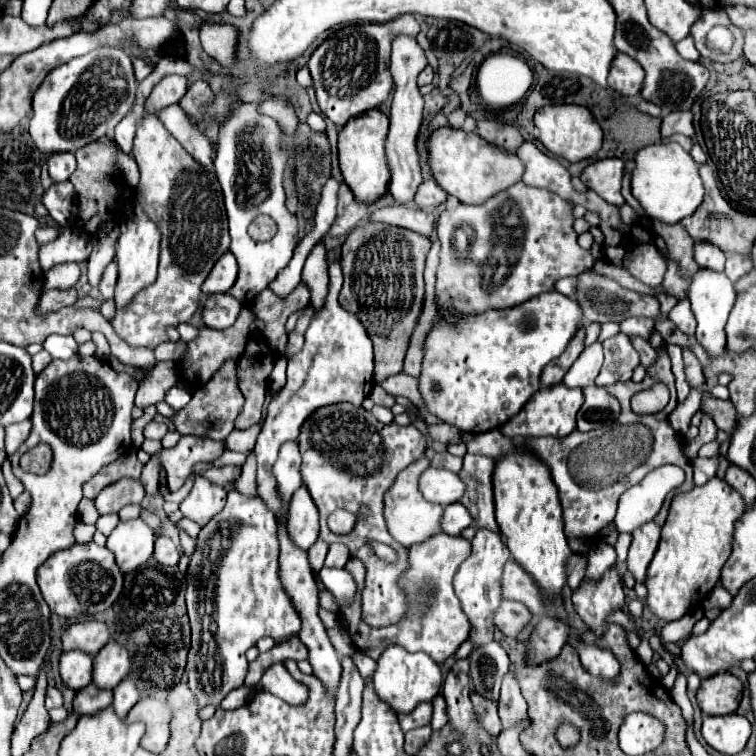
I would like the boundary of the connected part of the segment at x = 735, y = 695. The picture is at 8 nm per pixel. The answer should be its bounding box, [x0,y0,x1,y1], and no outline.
[697,673,743,715]

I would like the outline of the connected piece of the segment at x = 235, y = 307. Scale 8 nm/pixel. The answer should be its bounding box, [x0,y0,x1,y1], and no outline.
[203,295,243,329]

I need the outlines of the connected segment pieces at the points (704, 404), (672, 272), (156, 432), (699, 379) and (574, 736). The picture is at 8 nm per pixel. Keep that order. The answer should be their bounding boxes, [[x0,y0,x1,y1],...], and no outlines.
[[701,391,737,433],[663,259,691,299],[143,421,167,441],[683,349,705,385],[557,725,579,747]]

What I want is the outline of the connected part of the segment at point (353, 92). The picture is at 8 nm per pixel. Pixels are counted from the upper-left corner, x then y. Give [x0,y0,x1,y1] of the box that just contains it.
[309,15,419,127]

